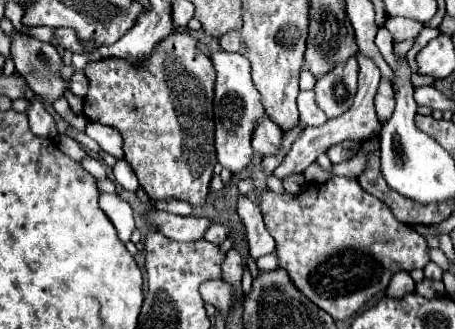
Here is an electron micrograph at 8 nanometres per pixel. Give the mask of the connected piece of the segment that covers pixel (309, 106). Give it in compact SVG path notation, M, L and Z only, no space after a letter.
M300 91L298 95L298 111L300 111L300 123L318 127L328 121L328 117L318 109L314 101L314 91Z

